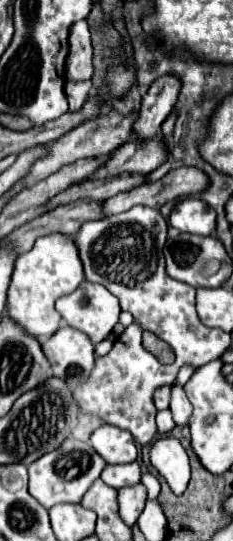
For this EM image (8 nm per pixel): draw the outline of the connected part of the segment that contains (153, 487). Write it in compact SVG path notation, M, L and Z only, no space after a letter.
M150 472L142 474L141 483L145 483L145 487L147 491L149 491L149 499L151 499L151 497L157 497L157 495L159 495L159 481Z

